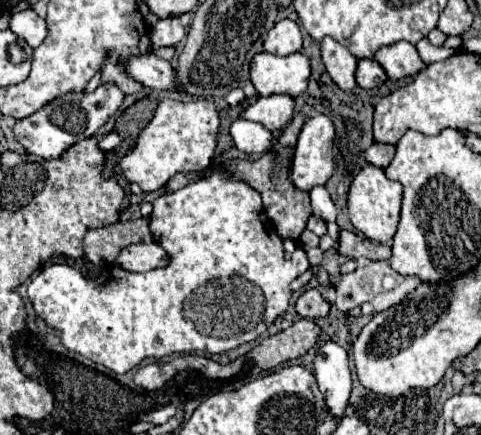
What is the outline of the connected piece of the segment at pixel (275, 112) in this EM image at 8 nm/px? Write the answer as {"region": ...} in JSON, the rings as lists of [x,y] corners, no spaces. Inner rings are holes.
{"region":[[[290,95],[258,97],[256,103],[252,103],[242,113],[242,117],[264,125],[268,131],[278,131],[290,123],[290,119],[294,117],[294,107],[296,101]]]}

